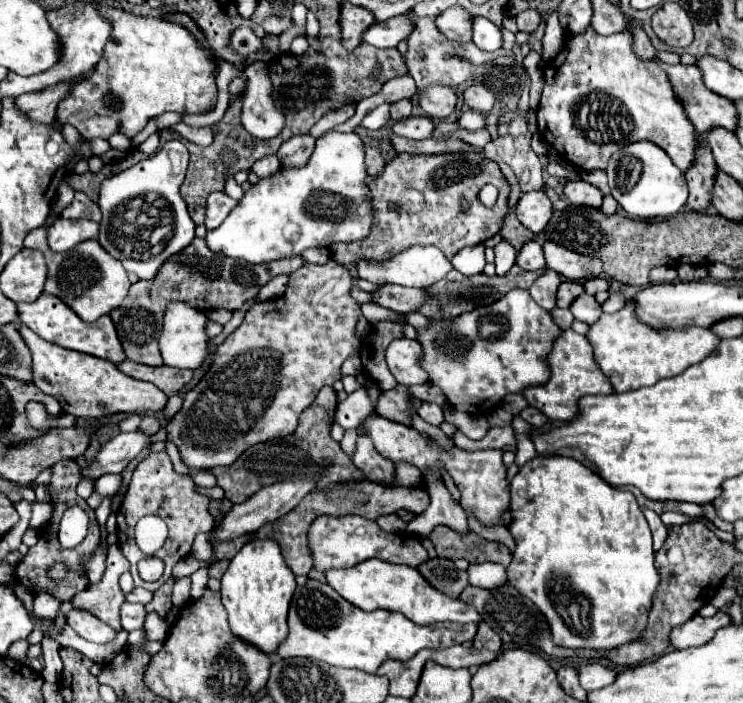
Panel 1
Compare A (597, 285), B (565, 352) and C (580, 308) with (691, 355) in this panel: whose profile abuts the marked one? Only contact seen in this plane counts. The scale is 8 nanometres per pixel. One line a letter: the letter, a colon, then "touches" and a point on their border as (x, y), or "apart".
A: apart
B: touches (598, 365)
C: touches (597, 319)

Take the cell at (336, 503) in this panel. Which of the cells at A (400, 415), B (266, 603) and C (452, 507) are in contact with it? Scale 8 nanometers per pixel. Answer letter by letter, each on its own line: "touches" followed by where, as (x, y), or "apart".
A: apart
B: touches (280, 551)
C: touches (429, 501)

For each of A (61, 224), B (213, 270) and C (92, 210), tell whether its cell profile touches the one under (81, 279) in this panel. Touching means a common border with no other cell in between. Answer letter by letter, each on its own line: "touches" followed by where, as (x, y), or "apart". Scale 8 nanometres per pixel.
A: touches (74, 246)
B: touches (122, 300)
C: apart

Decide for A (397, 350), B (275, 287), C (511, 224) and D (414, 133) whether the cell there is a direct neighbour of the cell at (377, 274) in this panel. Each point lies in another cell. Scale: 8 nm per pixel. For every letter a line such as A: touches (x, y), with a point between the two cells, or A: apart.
A: apart
B: apart
C: apart
D: apart

